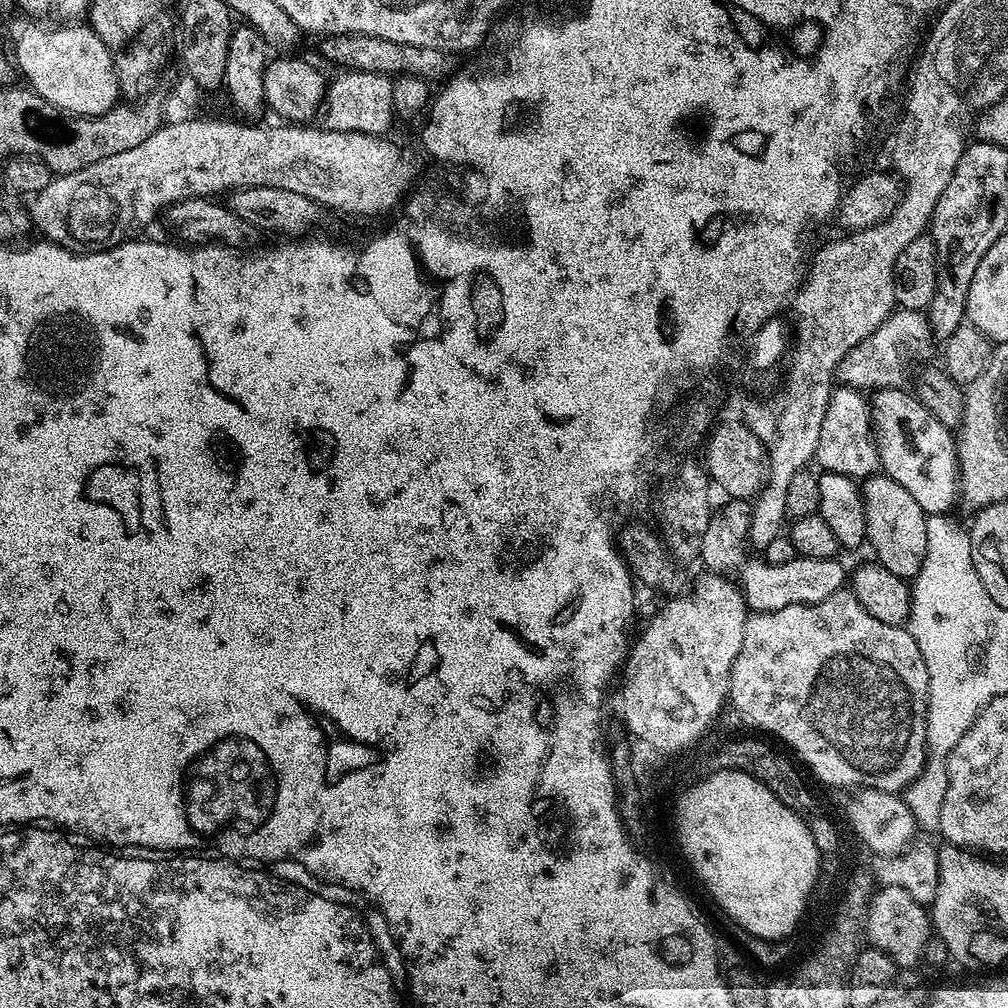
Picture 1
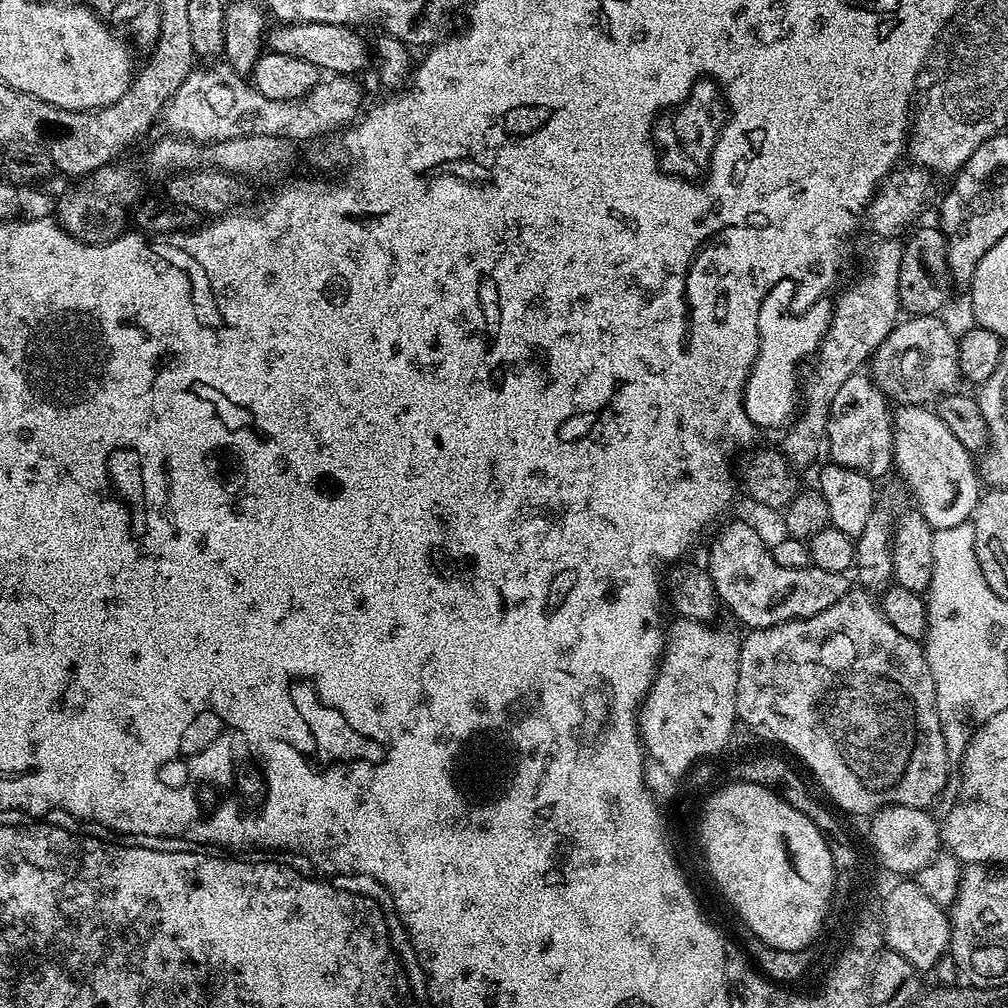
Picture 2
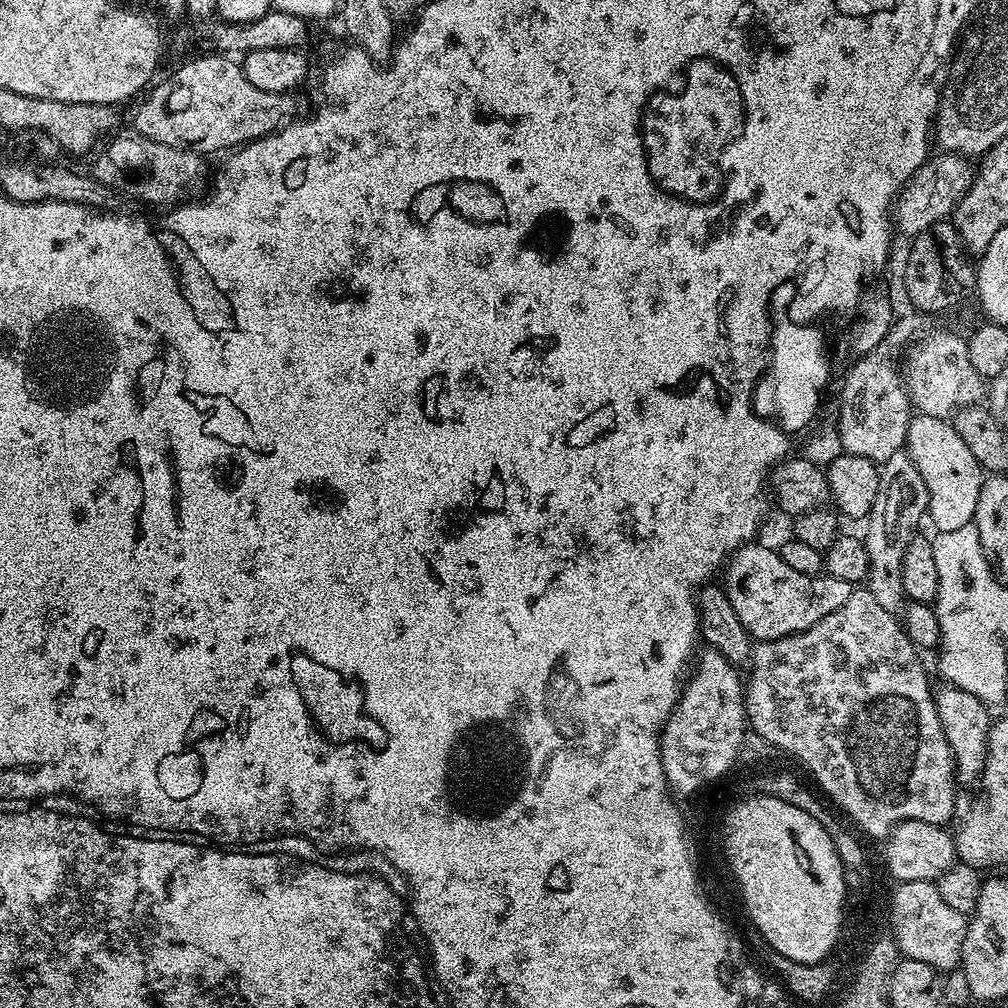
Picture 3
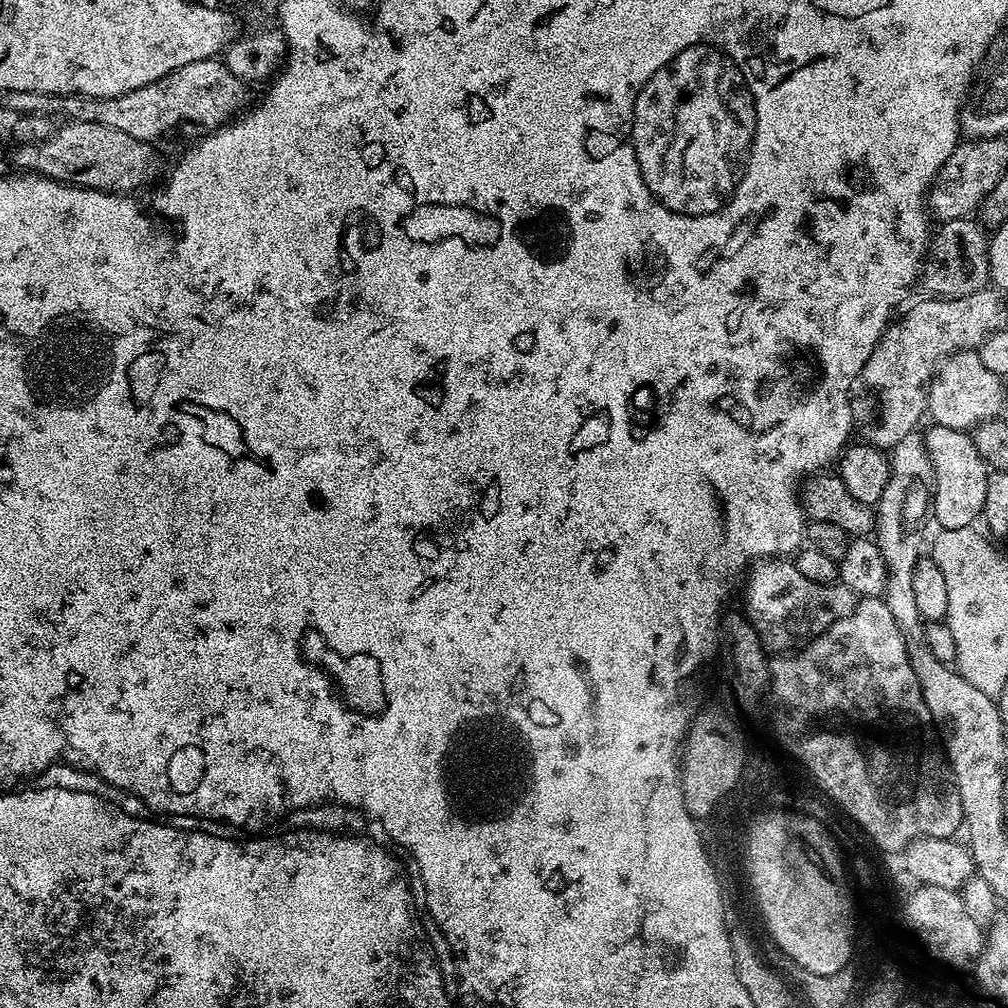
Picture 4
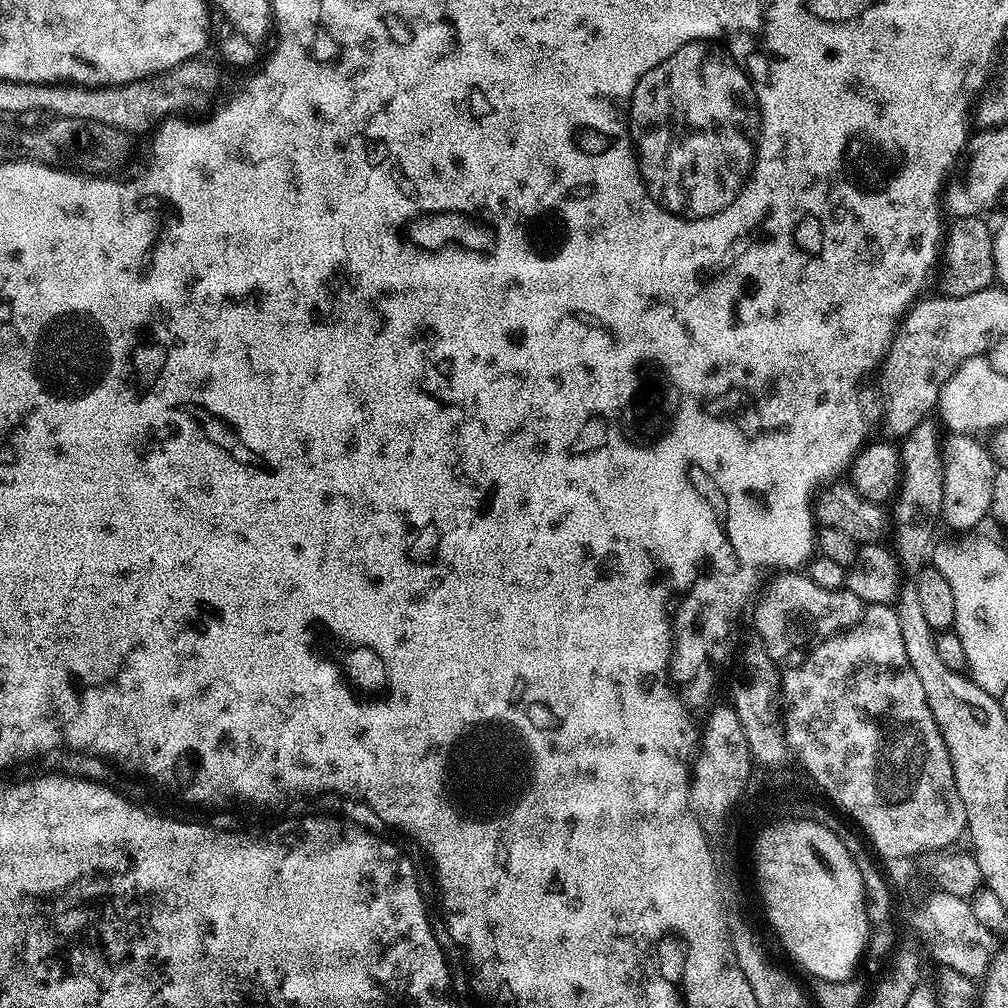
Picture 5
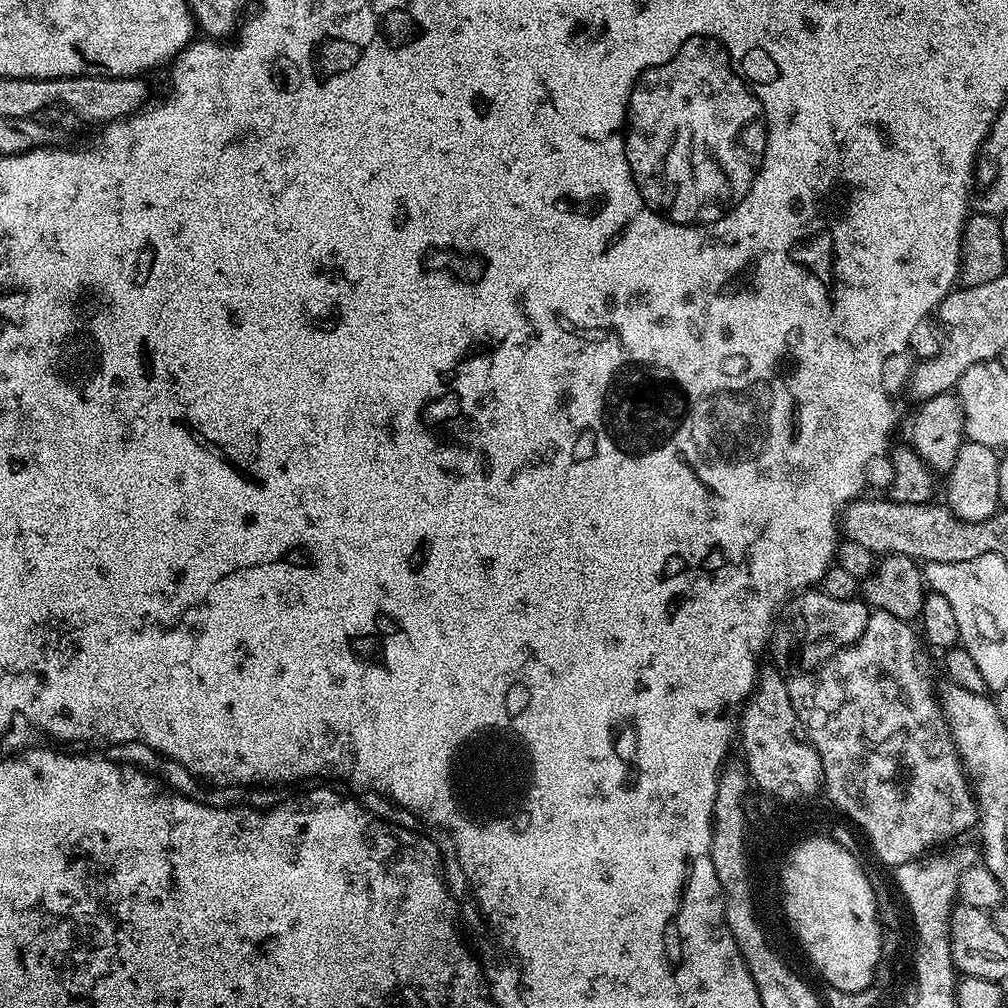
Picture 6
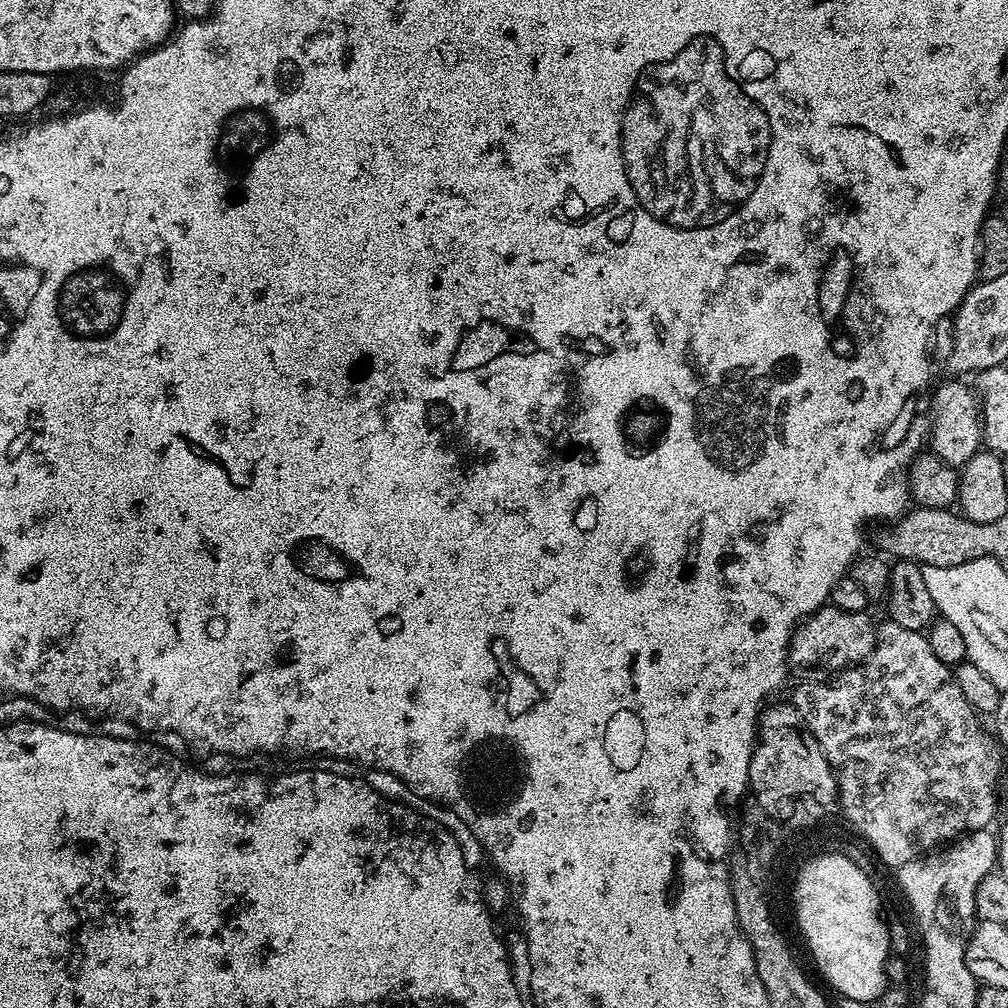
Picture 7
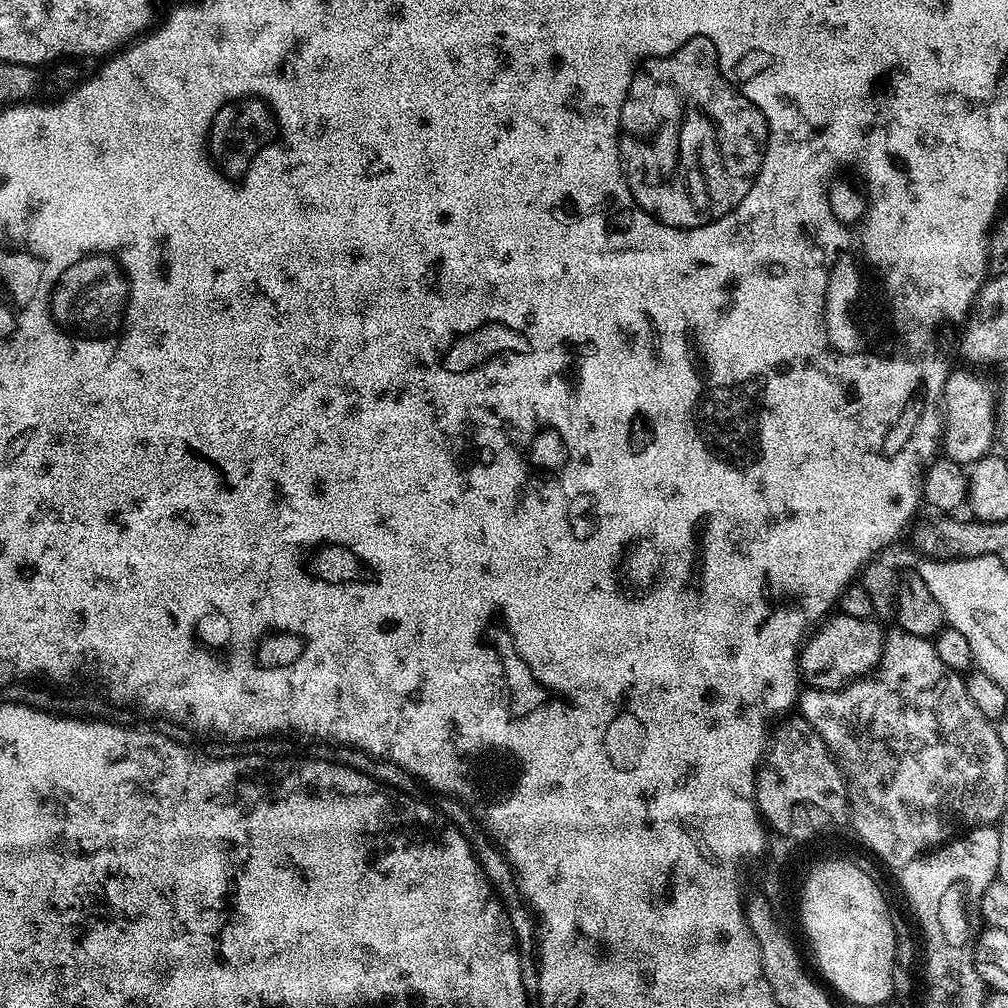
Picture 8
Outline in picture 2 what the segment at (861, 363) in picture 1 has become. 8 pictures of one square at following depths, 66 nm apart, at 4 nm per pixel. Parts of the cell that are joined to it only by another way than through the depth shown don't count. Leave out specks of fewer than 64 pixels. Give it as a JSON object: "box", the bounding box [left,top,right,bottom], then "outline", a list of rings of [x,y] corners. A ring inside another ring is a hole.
{"box":[872,315,961,405],"outline":[[[939,315],[908,316],[901,319],[872,353],[872,383],[877,384],[880,391],[897,405],[927,405],[953,391],[959,385],[956,383],[961,383],[958,340],[954,332],[952,336],[951,330],[940,319]]]}

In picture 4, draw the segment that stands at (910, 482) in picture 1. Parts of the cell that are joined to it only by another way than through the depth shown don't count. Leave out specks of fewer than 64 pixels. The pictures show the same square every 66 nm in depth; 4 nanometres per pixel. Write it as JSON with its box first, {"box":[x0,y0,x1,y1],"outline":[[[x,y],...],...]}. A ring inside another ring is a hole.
{"box":[923,423,990,529],"outline":[[[933,423],[929,432],[923,433],[924,445],[932,463],[932,506],[931,515],[936,516],[941,529],[973,527],[981,519],[986,502],[986,482],[990,471],[988,463],[978,454],[971,435],[958,428],[947,428]]]}

